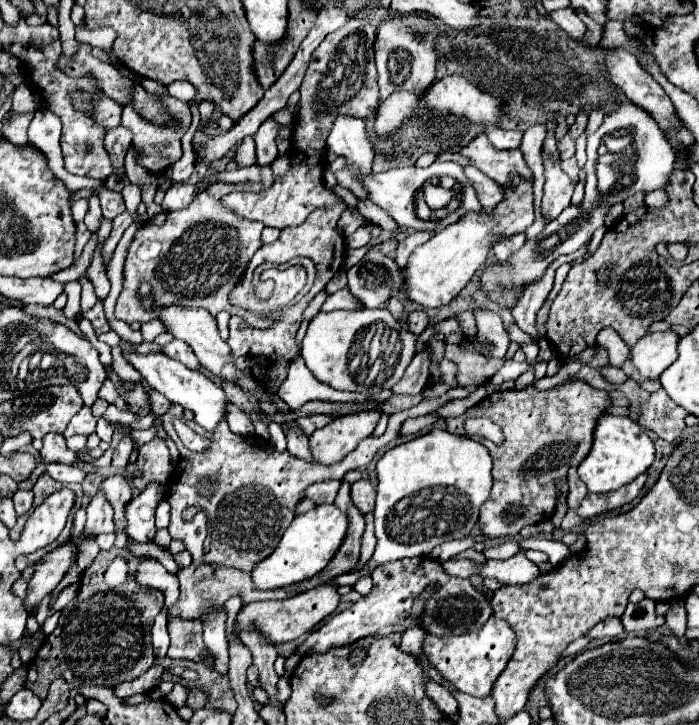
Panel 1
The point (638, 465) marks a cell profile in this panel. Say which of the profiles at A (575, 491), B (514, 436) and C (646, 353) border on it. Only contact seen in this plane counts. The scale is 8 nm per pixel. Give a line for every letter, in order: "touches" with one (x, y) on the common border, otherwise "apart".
A: touches (582, 480)
B: touches (593, 438)
C: apart

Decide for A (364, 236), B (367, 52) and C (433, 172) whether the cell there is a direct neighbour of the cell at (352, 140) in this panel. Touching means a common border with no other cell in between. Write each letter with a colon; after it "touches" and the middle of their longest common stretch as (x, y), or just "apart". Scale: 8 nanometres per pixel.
A: apart
B: touches (334, 122)
C: touches (366, 186)

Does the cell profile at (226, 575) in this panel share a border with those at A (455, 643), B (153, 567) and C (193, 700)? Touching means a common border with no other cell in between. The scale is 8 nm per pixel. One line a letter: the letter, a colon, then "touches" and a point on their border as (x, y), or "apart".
A: apart
B: touches (178, 590)
C: apart

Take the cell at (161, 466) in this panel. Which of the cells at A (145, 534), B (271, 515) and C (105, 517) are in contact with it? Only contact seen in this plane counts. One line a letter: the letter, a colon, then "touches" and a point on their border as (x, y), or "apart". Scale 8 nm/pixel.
A: touches (153, 482)
B: touches (169, 477)
C: apart

